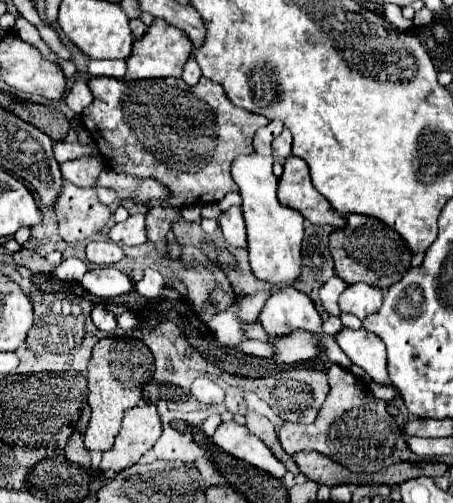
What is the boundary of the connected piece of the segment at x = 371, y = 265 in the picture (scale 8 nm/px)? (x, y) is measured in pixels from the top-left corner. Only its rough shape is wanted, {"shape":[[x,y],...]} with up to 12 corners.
{"shape":[[376,217],[330,235],[342,281],[388,289],[410,269],[406,241]]}

